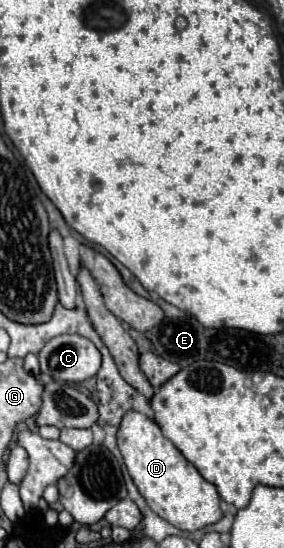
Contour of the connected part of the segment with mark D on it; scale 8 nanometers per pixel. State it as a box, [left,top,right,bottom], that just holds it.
[117,410,223,530]

